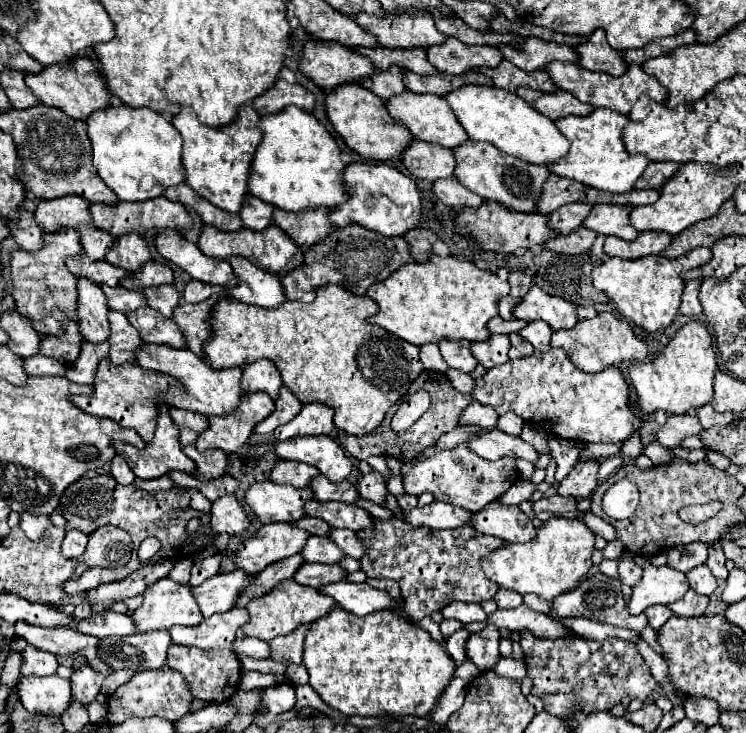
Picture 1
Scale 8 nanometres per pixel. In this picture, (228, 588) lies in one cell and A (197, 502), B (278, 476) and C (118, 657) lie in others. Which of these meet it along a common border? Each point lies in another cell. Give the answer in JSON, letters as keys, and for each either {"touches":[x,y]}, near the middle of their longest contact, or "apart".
{"A":"apart","B":"apart","C":"apart"}

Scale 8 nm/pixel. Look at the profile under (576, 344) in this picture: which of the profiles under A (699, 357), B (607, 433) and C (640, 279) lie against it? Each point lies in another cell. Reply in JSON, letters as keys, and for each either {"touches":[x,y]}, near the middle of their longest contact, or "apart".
{"A":{"touches":[640,361]},"B":{"touches":[578,367]},"C":{"touches":[628,321]}}

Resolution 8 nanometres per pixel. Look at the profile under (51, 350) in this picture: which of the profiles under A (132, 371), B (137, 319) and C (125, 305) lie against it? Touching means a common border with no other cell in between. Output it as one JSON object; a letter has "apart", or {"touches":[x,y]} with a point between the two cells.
{"A":"apart","B":"apart","C":"apart"}

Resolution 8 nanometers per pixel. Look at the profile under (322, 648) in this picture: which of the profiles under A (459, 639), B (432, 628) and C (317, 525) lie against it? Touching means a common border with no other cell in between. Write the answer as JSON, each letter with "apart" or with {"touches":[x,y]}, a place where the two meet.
{"A":{"touches":[450,656]},"B":{"touches":[427,632]},"C":"apart"}

